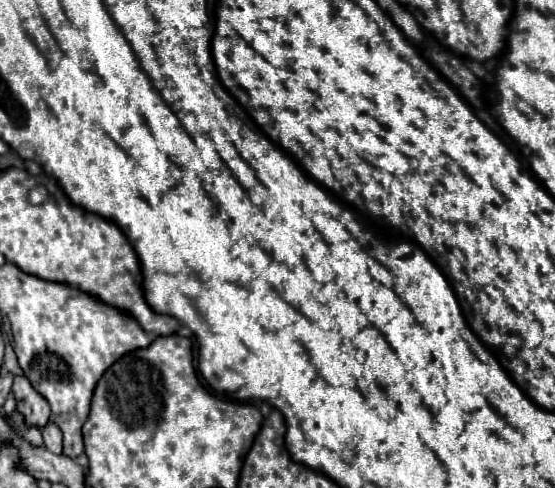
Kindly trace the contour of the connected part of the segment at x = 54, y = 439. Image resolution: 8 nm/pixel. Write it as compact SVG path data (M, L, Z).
M49 423L45 429L43 429L43 447L49 449L51 453L59 455L61 449L63 449L63 443L61 443L61 431L57 429L57 425Z

